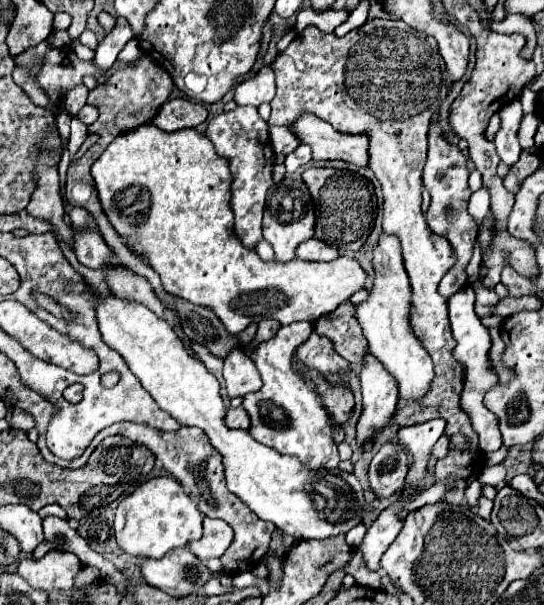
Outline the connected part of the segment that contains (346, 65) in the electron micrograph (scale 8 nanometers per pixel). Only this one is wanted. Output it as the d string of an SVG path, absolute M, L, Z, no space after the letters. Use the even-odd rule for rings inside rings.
M369 19L359 29L353 29L345 37L337 37L335 33L323 33L317 27L307 27L303 33L299 33L291 45L275 57L271 63L275 77L277 77L277 95L271 101L271 117L269 125L289 125L299 113L309 111L317 117L331 123L337 131L349 133L349 135L361 135L365 131L369 135L369 169L375 173L375 177L383 185L383 197L385 197L385 217L383 217L383 233L395 235L401 243L401 255L403 265L409 275L411 287L413 287L413 301L411 301L411 325L415 335L423 341L425 349L429 351L433 363L435 363L435 379L433 387L421 401L399 401L395 411L395 423L401 425L401 421L413 421L413 423L425 423L431 419L445 419L447 429L445 435L451 437L455 433L465 435L469 443L469 451L481 451L478 445L478 435L473 431L467 415L459 409L459 393L463 389L463 367L453 357L455 341L449 331L449 313L447 313L447 299L439 295L437 285L441 277L453 267L455 255L449 247L447 239L441 239L433 235L425 223L425 217L421 215L421 191L423 191L422 171L427 157L427 131L433 119L433 113L439 109L441 101L447 95L447 71L445 63L439 55L437 41L421 31L415 31L411 27L405 27L401 21L385 21L385 19ZM367 41L367 47L355 49L359 43Z

